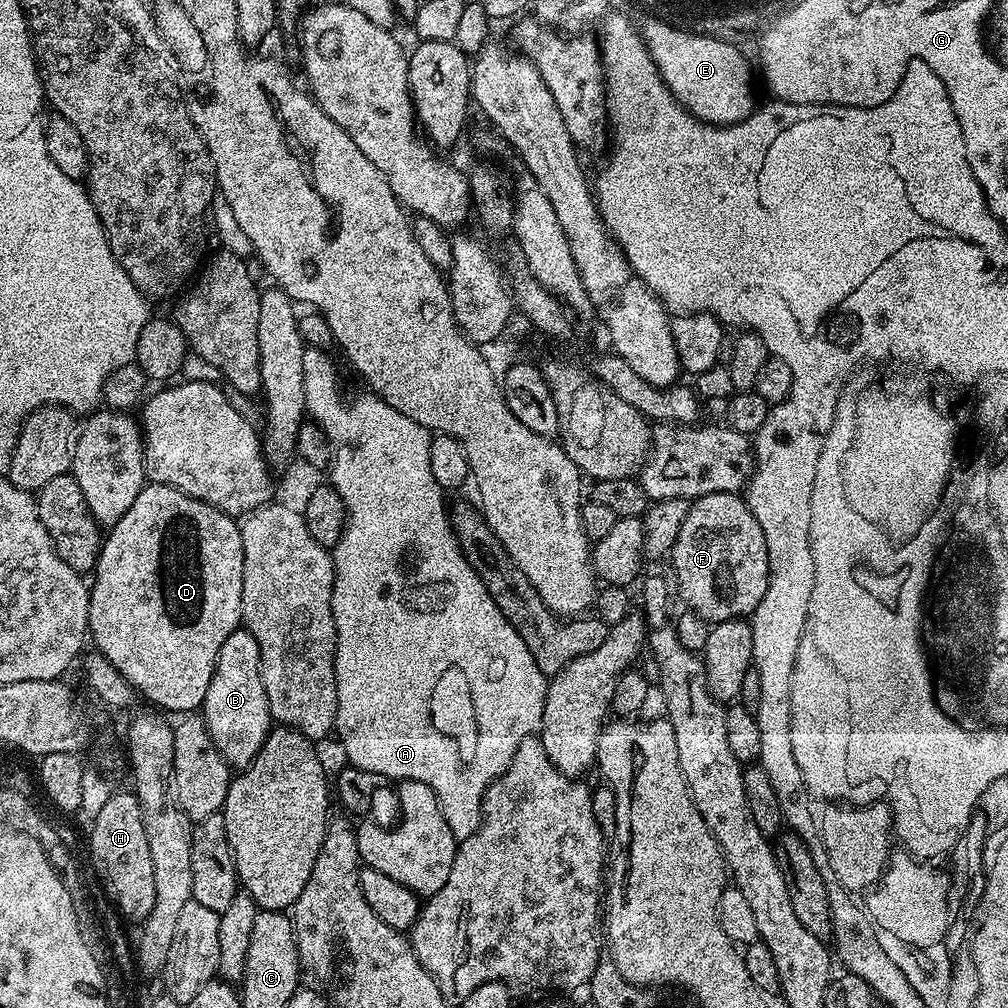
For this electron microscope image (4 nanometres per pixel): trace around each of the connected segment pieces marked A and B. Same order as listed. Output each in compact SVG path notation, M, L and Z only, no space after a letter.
M308 346L308 347L305 347L305 350L304 350L304 352L305 352L305 358L304 358L304 359L303 359L303 369L304 369L304 371L305 371L305 406L306 406L306 408L307 408L307 411L306 411L306 412L307 412L307 415L308 415L308 416L309 416L309 417L311 417L311 419L312 419L312 420L313 420L313 421L316 421L316 422L318 422L318 423L319 423L319 425L320 425L320 427L321 427L321 428L323 428L323 430L324 430L324 435L325 435L325 436L327 436L327 437L328 437L328 439L329 439L329 441L331 441L331 443L332 443L332 444L333 444L333 445L335 445L335 448L334 448L334 451L333 451L333 453L332 453L332 458L331 458L331 461L330 461L330 473L331 473L331 472L332 472L332 479L330 479L330 484L331 484L331 486L333 486L333 488L335 488L335 490L336 490L336 492L337 492L337 493L338 493L338 495L340 495L340 496L341 496L341 500L342 500L342 502L343 502L343 503L344 503L344 506L345 506L345 510L346 510L346 512L347 512L347 521L346 521L346 523L345 523L345 526L344 526L344 530L343 530L343 532L342 532L342 534L341 534L341 536L340 536L340 540L339 540L339 541L338 541L338 542L337 542L337 544L336 544L336 546L335 546L335 547L334 547L334 548L332 548L332 549L331 549L331 553L332 553L332 565L333 565L333 566L334 566L334 570L335 570L335 571L336 571L336 573L335 573L335 574L334 574L334 586L333 586L333 587L332 587L332 613L333 613L333 614L334 614L334 626L335 626L335 627L336 627L336 685L337 685L337 686L338 686L338 710L337 710L337 711L336 711L336 727L335 727L335 729L334 729L334 732L335 732L335 735L336 735L336 736L337 736L337 737L338 737L338 736L339 736L339 735L340 735L340 744L341 744L341 746L342 746L342 747L344 747L344 752L345 752L345 754L346 754L346 755L348 755L348 760L347 760L347 763L348 763L348 764L349 764L349 765L351 765L351 767L354 767L354 768L361 768L361 769L362 769L362 770L374 770L374 774L382 774L382 775L383 775L383 776L384 776L384 777L385 777L385 778L387 778L387 779L388 779L388 780L389 780L389 781L392 781L392 780L393 780L393 782L399 782L399 781L401 781L401 780L417 780L417 781L418 781L418 782L426 782L426 786L430 786L430 790L434 790L434 794L435 794L435 795L436 795L436 797L437 797L437 798L438 798L438 802L439 802L439 803L440 803L440 809L442 809L442 810L443 810L443 812L444 812L444 816L445 816L445 818L446 818L446 819L447 819L447 820L448 820L448 825L449 825L449 826L450 826L450 830L451 830L451 831L452 831L452 833L454 833L454 835L456 835L456 839L457 839L457 841L462 841L462 840L465 840L465 839L466 839L466 838L470 838L470 834L474 834L474 833L475 833L475 832L477 832L477 830L479 830L479 828L480 828L480 825L481 825L481 823L482 823L482 817L481 817L481 814L480 814L480 803L482 803L482 801L483 801L483 800L484 800L484 791L485 791L485 790L487 790L487 788L489 788L489 786L490 786L490 785L492 785L492 782L493 782L493 781L494 781L494 780L496 780L496 779L498 779L498 778L499 778L499 776L501 776L501 775L502 775L502 774L503 774L503 773L504 773L504 772L505 772L505 770L506 770L506 769L508 769L508 767L509 767L509 766L510 766L510 762L511 762L511 761L512 761L512 759L513 759L513 758L514 758L514 754L515 754L515 753L516 753L516 751L517 751L517 750L518 750L518 746L519 746L519 745L520 745L520 743L521 743L521 742L522 742L522 741L524 741L524 740L525 740L525 738L526 738L526 737L527 737L527 736L531 736L531 735L533 735L533 733L535 733L535 732L536 732L536 731L537 731L537 729L539 729L539 726L540 726L540 719L541 719L541 718L542 718L542 710L543 710L543 709L544 709L544 699L545 699L545 698L546 698L546 694L547 694L547 693L548 693L548 680L547 680L547 679L546 679L546 678L545 678L545 677L544 677L544 675L543 675L543 674L542 674L542 673L540 673L540 671L539 671L539 670L538 670L538 662L534 662L534 654L530 654L530 650L526 650L526 642L522 642L522 638L521 638L521 637L520 637L520 635L519 635L519 634L518 634L518 630L514 630L514 626L510 626L510 622L509 622L509 621L508 621L508 620L507 620L507 619L506 619L506 618L505 618L505 616L504 616L504 615L503 615L503 614L502 614L502 610L498 610L498 606L497 606L497 605L496 605L496 603L495 603L495 602L494 602L494 598L490 598L490 594L489 594L489 593L488 593L488 591L487 591L487 590L486 590L486 586L485 586L485 585L484 585L484 584L483 584L483 583L482 583L482 582L481 582L481 581L480 581L480 579L479 579L479 578L478 578L478 574L477 574L477 573L476 573L476 572L475 572L475 571L474 571L474 569L473 569L473 568L471 568L471 567L470 567L470 565L469 565L469 564L468 564L468 563L467 563L467 562L466 562L466 558L465 558L465 557L464 557L464 555L463 555L463 554L462 554L462 550L461 550L461 549L460 549L460 546L459 546L459 544L457 544L457 543L456 543L456 536L455 536L455 535L454 535L454 534L453 534L453 532L452 532L452 522L451 522L451 519L450 519L450 516L449 516L449 513L448 513L448 512L447 512L447 511L446 511L446 504L445 504L445 508L444 508L444 496L445 496L445 493L444 493L444 492L443 492L443 491L442 491L442 490L441 490L441 489L440 489L440 487L439 487L439 486L438 486L438 482L437 482L437 481L436 481L436 479L435 479L435 478L434 478L434 474L433 474L433 473L432 473L432 471L431 471L431 470L430 470L430 446L431 446L431 445L432 445L432 437L433 437L433 433L432 433L432 432L431 432L431 431L429 431L429 429L427 429L427 428L423 428L423 427L422 427L422 425L421 425L421 424L419 424L419 423L418 423L418 422L414 422L414 418L406 418L406 414L398 414L398 410L394 410L394 409L393 409L393 408L392 408L392 407L391 407L391 406L389 406L389 405L388 405L388 404L387 404L387 402L386 402L386 401L385 401L385 400L382 400L382 399L379 399L379 398L377 398L377 397L376 397L376 396L375 396L375 395L372 395L372 394L367 394L367 395L368 395L368 396L364 396L364 397L362 397L362 398L361 398L361 400L356 400L356 401L354 401L354 402L353 402L353 404L351 404L351 402L350 402L350 401L348 401L348 400L344 400L344 396L343 396L343 394L342 394L342 393L340 393L340 380L339 380L339 378L338 378L338 377L336 377L336 368L335 368L335 366L334 366L334 365L332 365L332 360L331 360L331 358L330 358L330 357L328 357L328 356L327 356L327 355L328 355L328 354L329 354L329 353L328 353L328 352L327 352L327 351L325 351L325 349L322 349L322 348L316 348L316 347L311 347L311 346Z
M243 626L236 628L234 634L230 634L230 638L222 642L222 650L218 650L214 674L210 678L210 687L206 690L206 698L202 705L202 715L210 738L229 769L243 770L250 767L272 731L274 721L270 714L270 706L266 702L266 690L262 686L258 642L254 642L254 634L250 634Z

